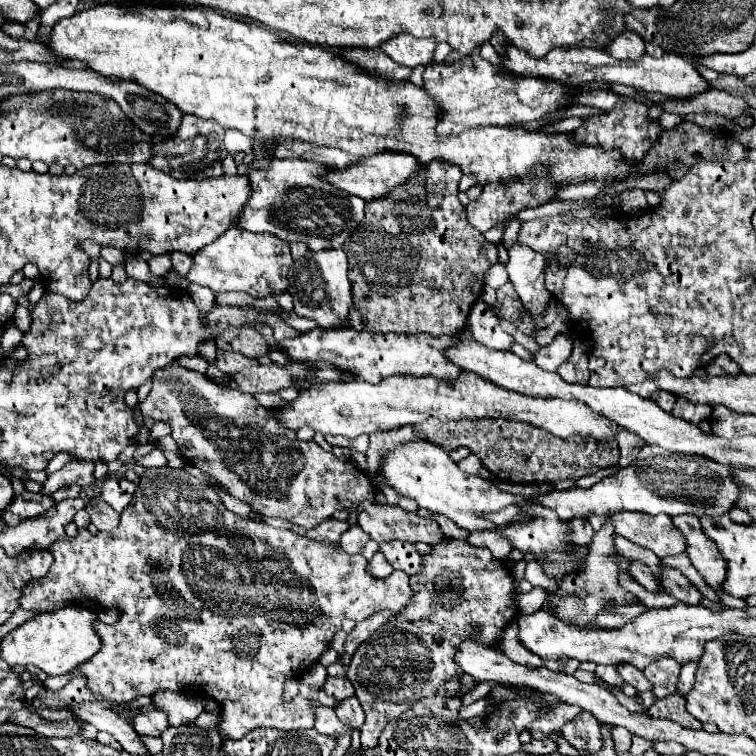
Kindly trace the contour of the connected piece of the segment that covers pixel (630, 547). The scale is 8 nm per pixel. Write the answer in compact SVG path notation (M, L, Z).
M615 536L615 538L613 538L613 548L615 548L615 552L617 552L619 556L629 558L629 560L639 560L639 562L647 564L657 578L661 576L661 572L659 572L659 558L657 558L651 550L641 548L641 546L629 542L629 540L623 538L623 536Z

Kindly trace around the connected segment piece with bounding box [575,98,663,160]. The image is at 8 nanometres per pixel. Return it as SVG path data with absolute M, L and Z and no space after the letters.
M623 98L617 102L617 106L601 116L585 118L585 124L575 130L575 142L583 142L583 146L603 146L603 150L619 148L619 152L629 160L639 160L647 154L651 148L651 142L659 138L663 132L657 122L651 122L647 118L649 108L643 102L637 102L633 98Z

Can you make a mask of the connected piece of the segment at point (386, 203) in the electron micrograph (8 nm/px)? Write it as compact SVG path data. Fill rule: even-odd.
M429 162L423 170L409 176L405 184L395 186L395 190L391 194L379 196L379 198L369 200L365 204L365 216L363 216L361 224L355 230L355 234L351 234L351 238L347 240L347 242L365 242L365 278L363 278L361 268L355 266L355 268L349 270L351 288L353 288L353 308L351 308L349 318L351 318L351 326L355 330L397 332L397 334L421 334L421 332L425 332L425 334L431 334L431 336L459 336L465 330L469 310L483 292L483 274L489 266L493 266L499 260L499 256L497 256L495 244L487 242L483 238L483 234L479 230L475 230L465 218L465 206L457 198L457 184L459 184L461 176L463 174L459 174L459 170L455 170L455 166L447 166L447 162Z

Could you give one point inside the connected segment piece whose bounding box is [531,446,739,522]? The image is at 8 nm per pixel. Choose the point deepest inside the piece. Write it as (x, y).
(659, 482)

